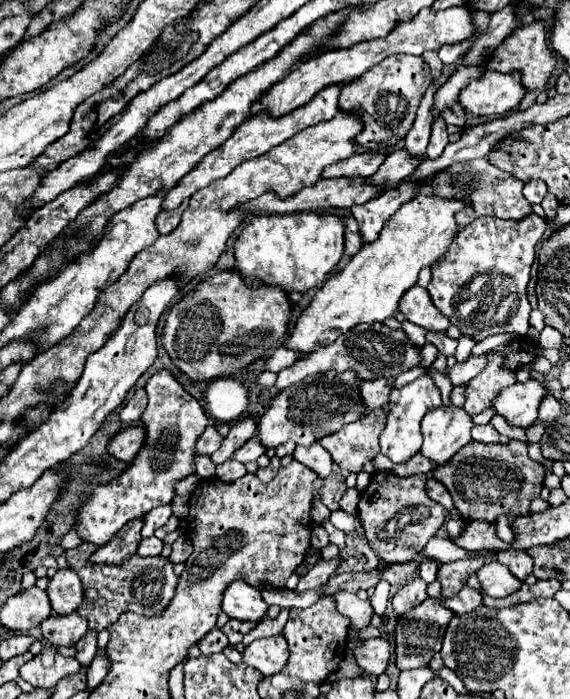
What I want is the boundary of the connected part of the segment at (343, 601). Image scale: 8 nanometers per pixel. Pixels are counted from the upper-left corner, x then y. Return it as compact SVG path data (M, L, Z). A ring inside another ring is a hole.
M347 590L335 592L333 598L337 602L337 610L351 620L353 630L361 630L361 628L371 624L371 618L375 616L375 610L373 610L369 598L361 600L361 598L357 598L355 594L351 594Z

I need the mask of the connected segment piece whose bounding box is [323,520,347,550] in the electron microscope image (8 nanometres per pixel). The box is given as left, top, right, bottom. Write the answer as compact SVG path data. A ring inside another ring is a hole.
M325 520L323 522L323 528L327 530L327 534L329 534L329 542L331 544L335 544L339 550L343 550L347 544L345 544L345 534L341 532L341 530L337 530L329 520Z

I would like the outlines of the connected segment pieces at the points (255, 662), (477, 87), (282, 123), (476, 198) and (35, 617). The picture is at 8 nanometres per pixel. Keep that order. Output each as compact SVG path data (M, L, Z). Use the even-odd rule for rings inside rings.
M283 634L259 638L249 646L245 646L243 650L243 662L257 668L263 676L281 672L283 666L287 664L287 656L289 656L289 650Z
M487 70L483 78L471 80L469 86L461 92L459 102L469 114L507 114L517 108L525 96L519 72L493 72Z
M331 84L327 88L323 88L321 92L315 94L315 98L311 98L305 106L295 108L287 114L283 114L281 118L273 118L269 112L259 112L255 116L251 116L243 128L235 130L231 140L227 140L227 144L223 144L223 148L217 148L215 152L207 154L199 166L195 166L195 172L189 172L183 180L179 180L179 184L175 188L171 188L171 192L165 196L163 200L163 208L177 208L185 198L191 198L195 192L199 192L201 188L209 186L211 182L225 178L229 172L233 172L233 168L237 168L243 160L253 160L257 156L263 156L265 152L269 152L271 148L275 148L277 144L283 144L285 140L289 140L291 136L295 136L297 132L319 124L323 120L331 120L337 112L339 112L339 90L345 84Z
M481 158L481 160L471 160L471 162L461 162L461 164L449 166L447 170L443 170L437 176L433 176L431 180L427 180L419 188L419 194L437 194L443 198L469 200L471 208L465 208L463 212L457 214L457 224L461 230L463 226L467 226L469 222L473 222L479 216L497 216L503 220L519 220L523 216L531 214L531 204L521 194L521 188L523 188L521 180L495 168L493 164L489 164L489 160Z
M33 586L11 596L1 608L1 624L9 630L29 630L51 616L51 602L45 590Z

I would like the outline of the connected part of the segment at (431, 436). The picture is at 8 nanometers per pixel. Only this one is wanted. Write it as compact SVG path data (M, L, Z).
M453 404L427 412L421 422L421 454L437 466L447 464L447 460L451 460L455 452L459 452L467 442L471 442L473 426L473 418L467 416L465 408Z

